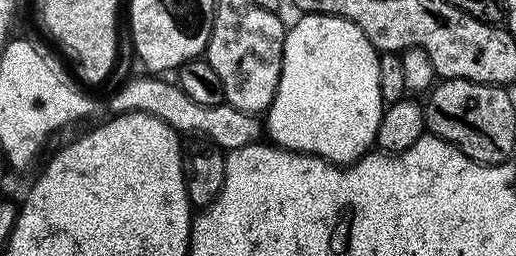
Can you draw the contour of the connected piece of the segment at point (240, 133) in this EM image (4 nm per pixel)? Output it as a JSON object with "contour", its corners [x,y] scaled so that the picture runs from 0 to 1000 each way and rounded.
{"contour":[[[279,289],[267,313],[250,313],[219,375],[219,438],[283,438],[316,477],[324,477],[345,523],[376,516],[376,535],[401,539],[403,559],[430,582],[450,586],[492,559],[500,543],[502,469],[496,449],[455,430],[432,402],[424,414],[386,414],[386,398],[362,383],[355,352],[333,309],[306,305],[297,289]]]}

